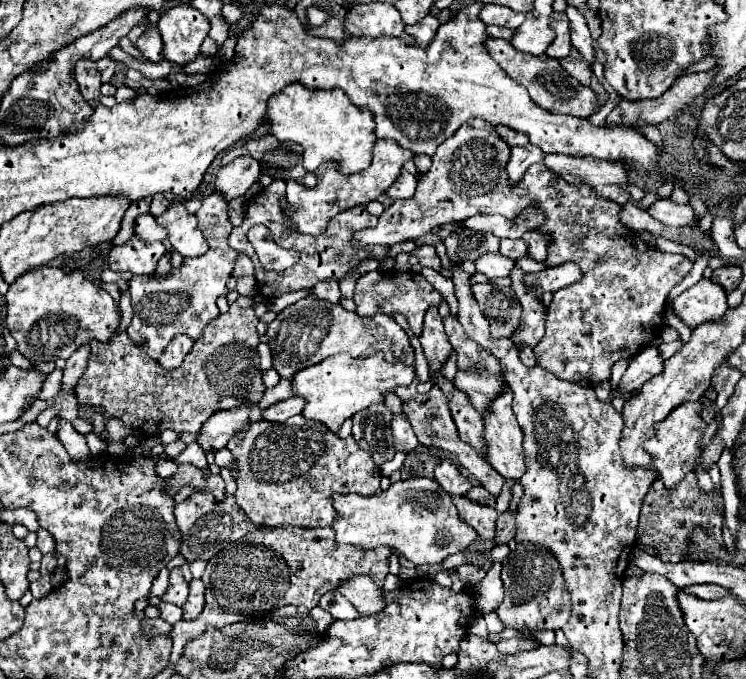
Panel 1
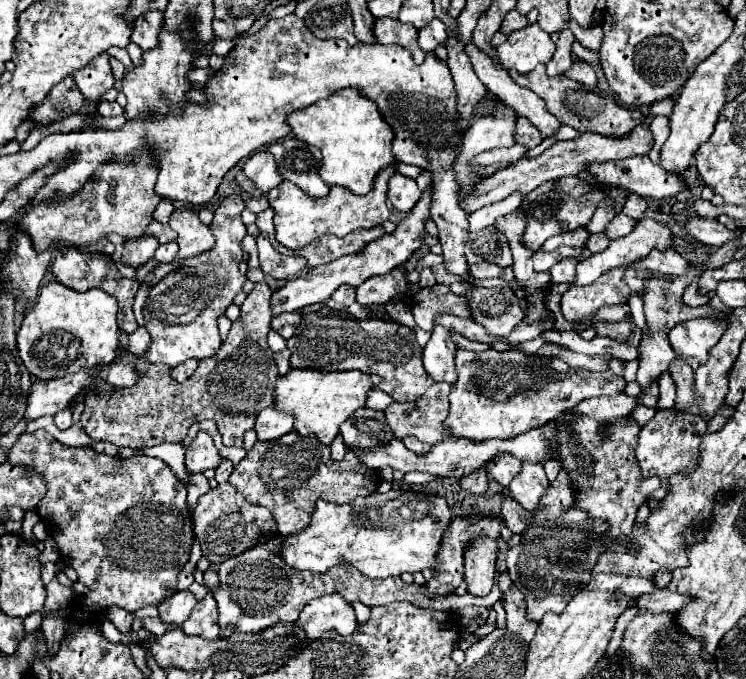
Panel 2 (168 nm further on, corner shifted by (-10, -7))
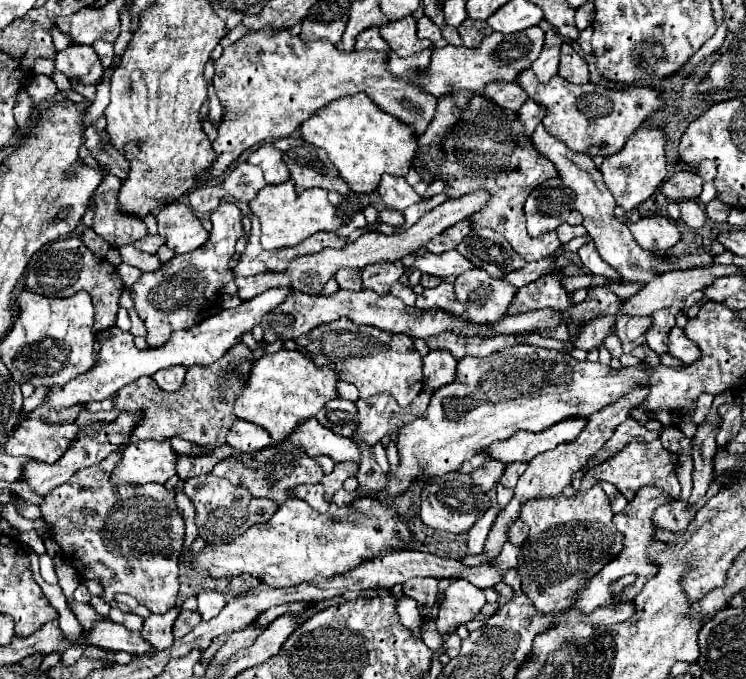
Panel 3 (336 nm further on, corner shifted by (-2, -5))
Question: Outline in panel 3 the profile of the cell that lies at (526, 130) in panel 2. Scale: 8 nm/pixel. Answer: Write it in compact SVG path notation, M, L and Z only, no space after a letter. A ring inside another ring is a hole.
M528 99L528 101L520 107L520 111L518 111L518 121L524 125L524 133L532 135L534 129L536 129L536 125L542 121L544 115L546 115L544 109L542 109L538 103L534 103L532 99Z

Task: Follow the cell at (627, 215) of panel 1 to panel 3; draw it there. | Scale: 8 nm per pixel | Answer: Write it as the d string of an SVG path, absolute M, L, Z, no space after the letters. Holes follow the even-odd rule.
M560 177L548 179L532 189L524 203L524 213L528 221L528 235L540 237L554 231L558 225L582 225L580 213L574 207L574 193L560 181Z

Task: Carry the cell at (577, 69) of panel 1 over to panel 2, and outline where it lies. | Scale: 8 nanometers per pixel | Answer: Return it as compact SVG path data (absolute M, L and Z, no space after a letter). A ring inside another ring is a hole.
M574 55L574 61L572 61L572 67L564 75L574 79L574 81L578 81L578 83L584 83L586 87L596 87L596 73L594 73L592 65L582 61L576 55Z

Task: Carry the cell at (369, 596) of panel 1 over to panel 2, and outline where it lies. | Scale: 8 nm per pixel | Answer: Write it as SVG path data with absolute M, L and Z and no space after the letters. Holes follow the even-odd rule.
M322 595L304 607L294 625L300 627L304 631L304 637L310 641L318 639L330 629L336 629L340 635L352 635L356 629L356 615L344 597Z

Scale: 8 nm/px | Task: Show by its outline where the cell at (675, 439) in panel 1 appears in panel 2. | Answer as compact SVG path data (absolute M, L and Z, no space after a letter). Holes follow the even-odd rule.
M656 411L654 419L646 423L646 427L638 433L638 445L636 445L636 461L640 465L640 473L644 479L648 477L660 477L660 487L648 495L648 499L660 501L670 491L670 475L684 473L688 475L696 467L698 459L698 445L706 431L704 421L696 421L690 415L676 415L670 419L670 411Z

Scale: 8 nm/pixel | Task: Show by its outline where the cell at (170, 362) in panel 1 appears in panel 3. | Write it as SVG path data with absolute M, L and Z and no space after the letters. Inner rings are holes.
M172 367L172 369L164 369L164 371L158 371L152 379L164 389L164 391L176 391L182 387L184 383L184 375L186 375L186 369L184 367Z

